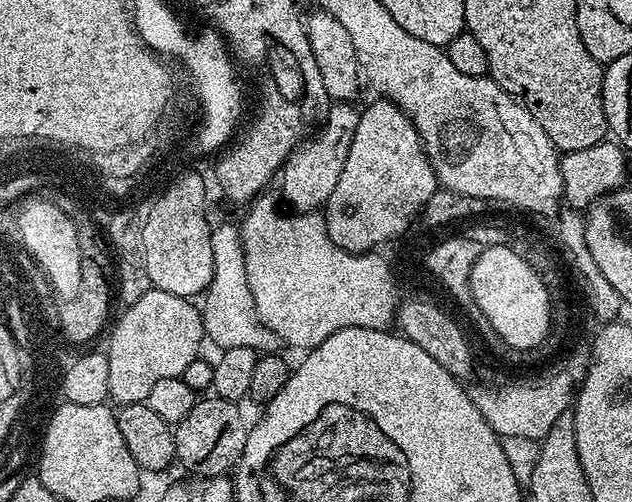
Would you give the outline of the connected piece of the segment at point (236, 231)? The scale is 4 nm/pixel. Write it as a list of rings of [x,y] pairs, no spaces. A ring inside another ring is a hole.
[[[234,221],[211,227],[210,252],[214,252],[214,276],[202,295],[202,317],[207,341],[220,346],[221,351],[245,346],[257,352],[268,352],[277,345],[274,331],[258,316],[254,296],[244,269],[244,241],[239,225]]]

